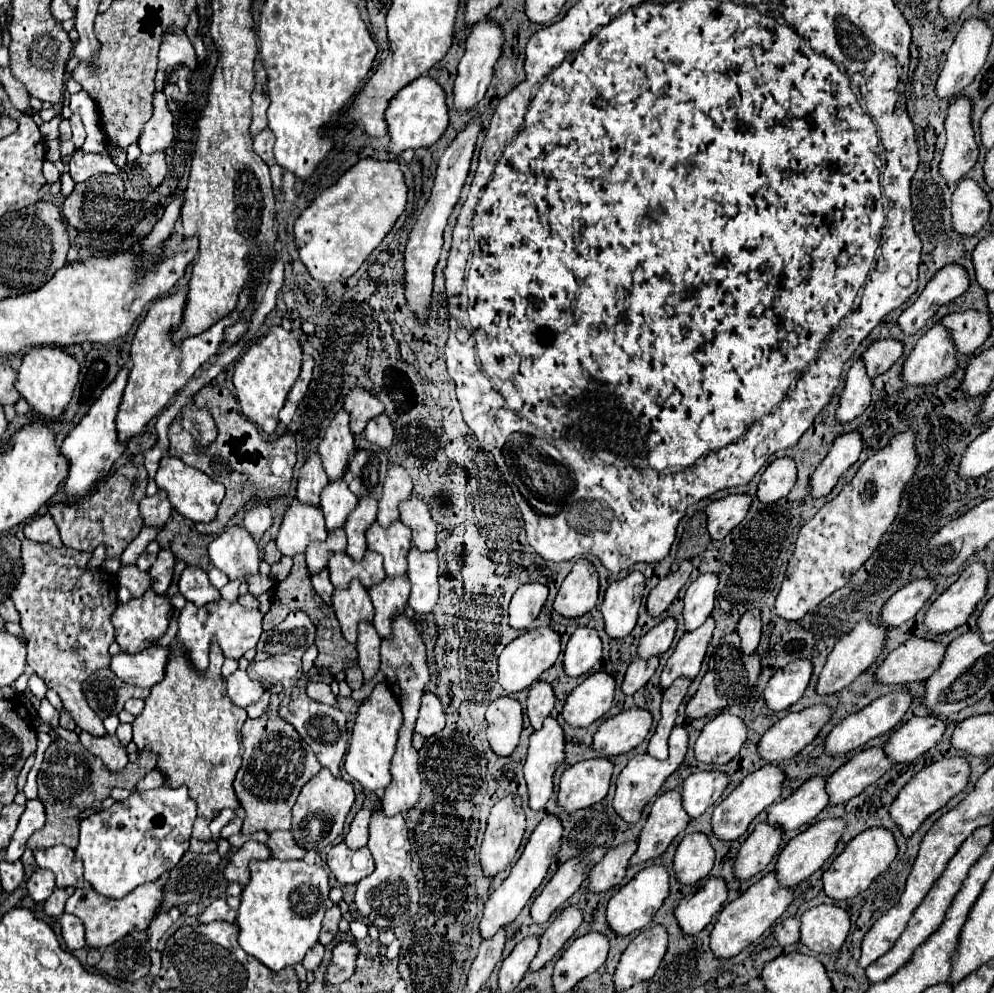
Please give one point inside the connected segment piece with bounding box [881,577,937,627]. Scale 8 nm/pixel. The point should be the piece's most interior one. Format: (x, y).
(907, 602)

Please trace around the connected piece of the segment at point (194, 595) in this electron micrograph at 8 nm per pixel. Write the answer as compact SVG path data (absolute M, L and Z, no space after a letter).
M187 567L181 573L179 591L187 601L191 601L195 605L207 605L207 603L221 597L219 591L209 583L207 573L199 571L199 569L193 569L193 567Z

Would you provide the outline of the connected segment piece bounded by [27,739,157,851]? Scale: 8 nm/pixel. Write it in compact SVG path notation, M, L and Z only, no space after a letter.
M59 739L57 743L51 743L45 751L45 761L39 771L39 797L43 799L47 823L41 831L33 833L27 847L31 851L49 849L53 845L67 845L75 849L79 845L79 815L85 809L91 809L95 801L103 801L111 795L113 787L135 787L149 771L155 769L155 755L139 753L135 763L127 763L127 767L119 773L105 771L103 763L91 755L81 743L67 743L65 739Z

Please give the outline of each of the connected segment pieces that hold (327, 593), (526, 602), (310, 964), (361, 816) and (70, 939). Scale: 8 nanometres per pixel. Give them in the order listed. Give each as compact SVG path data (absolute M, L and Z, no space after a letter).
M325 569L325 571L317 573L317 575L313 575L313 577L311 577L311 581L313 581L313 587L315 587L317 595L319 595L325 603L331 603L331 597L333 597L335 587L333 587L333 585L331 585L331 581L329 581L329 571Z
M525 583L521 585L511 603L509 603L509 625L523 631L531 625L531 621L539 615L541 607L547 601L547 585L541 583Z
M317 943L317 945L313 947L313 951L309 951L309 955L305 955L303 967L305 967L307 971L315 971L315 969L321 965L321 961L323 961L323 953L325 953L325 947L323 947L321 943Z
M361 809L355 815L355 819L351 823L351 829L345 835L345 843L351 849L361 849L361 847L367 845L367 841L369 841L369 821L371 821L371 811L369 809Z
M63 913L61 915L61 935L63 935L63 941L69 949L81 949L85 947L85 929L83 929L83 923L81 919L69 915L69 913Z

